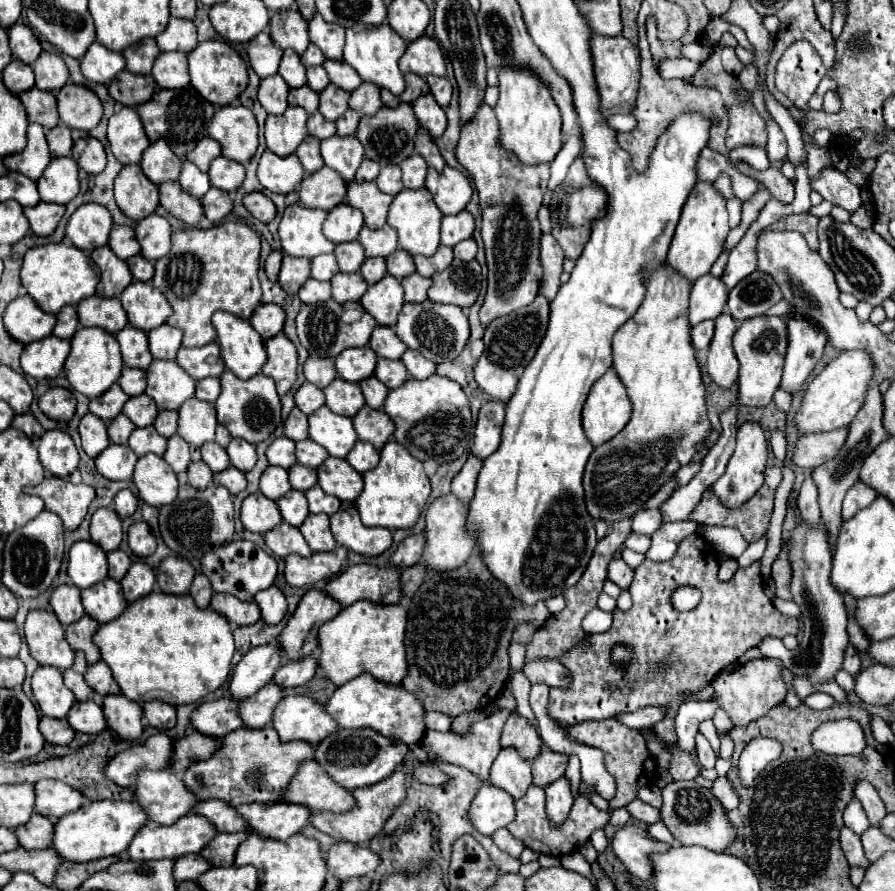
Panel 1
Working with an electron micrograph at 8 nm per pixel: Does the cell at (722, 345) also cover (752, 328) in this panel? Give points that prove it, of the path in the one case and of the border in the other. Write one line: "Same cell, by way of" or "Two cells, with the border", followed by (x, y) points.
Two cells, with the border (737, 383), (739, 378), (739, 362), (736, 353), (734, 352), (733, 337), (736, 333), (738, 322)

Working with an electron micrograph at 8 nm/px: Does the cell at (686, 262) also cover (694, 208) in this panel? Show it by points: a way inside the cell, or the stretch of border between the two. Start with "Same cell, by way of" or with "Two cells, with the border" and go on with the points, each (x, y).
Same cell, by way of (684, 259), (700, 242)

